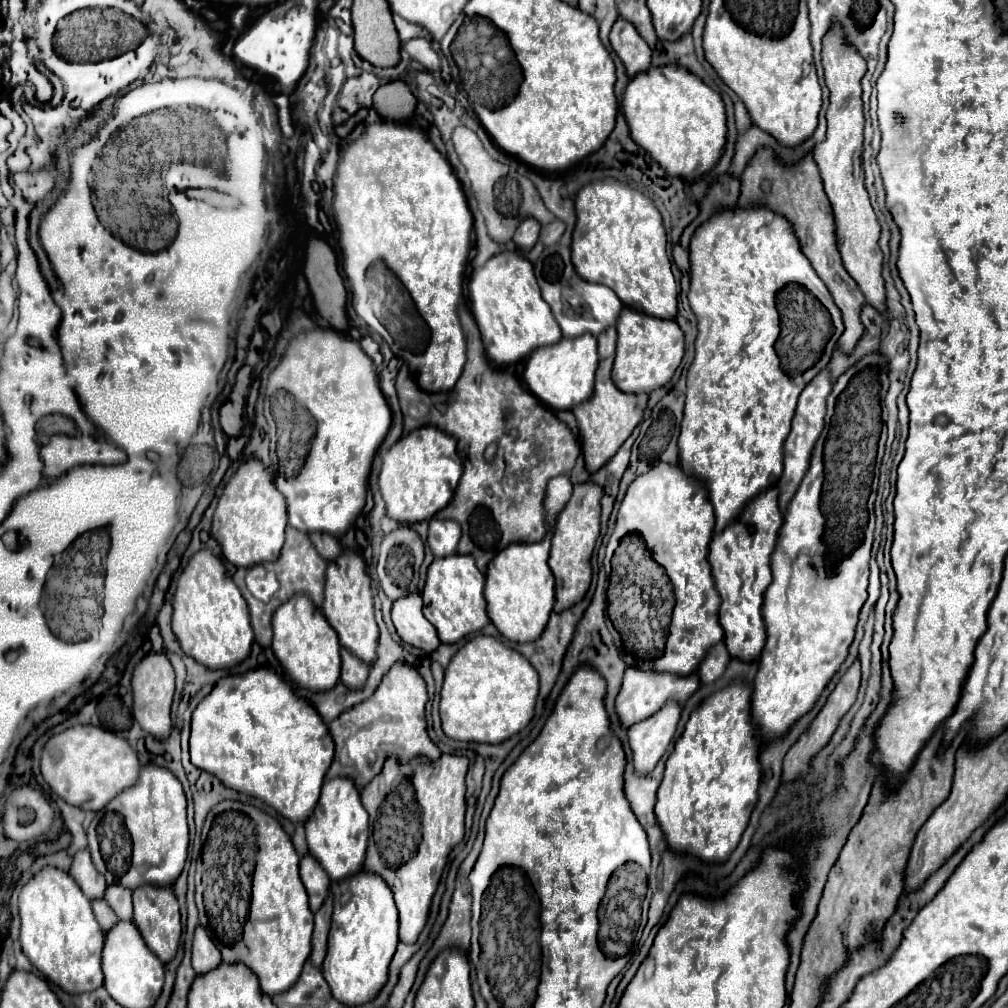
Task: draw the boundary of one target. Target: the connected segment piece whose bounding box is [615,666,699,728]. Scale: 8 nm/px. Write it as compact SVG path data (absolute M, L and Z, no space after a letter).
M629 666L625 672L625 680L621 686L621 692L615 700L615 708L619 714L619 720L623 728L629 728L637 724L639 720L645 720L645 716L651 716L665 704L665 700L677 700L679 704L685 704L685 700L699 688L699 676L693 672L691 676L677 676L671 672L651 672L651 670L641 670L637 666Z

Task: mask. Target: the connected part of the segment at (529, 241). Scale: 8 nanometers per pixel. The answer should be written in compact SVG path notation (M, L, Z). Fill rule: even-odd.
M527 218L515 230L513 242L517 244L519 250L531 250L539 238L539 232L541 232L541 224L535 218Z

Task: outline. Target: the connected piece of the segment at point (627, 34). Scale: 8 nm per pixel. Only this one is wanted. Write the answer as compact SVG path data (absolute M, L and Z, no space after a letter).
M619 16L611 28L609 40L611 40L611 48L625 64L629 76L645 72L651 66L649 46L645 44L645 40L639 36L639 32L629 20Z

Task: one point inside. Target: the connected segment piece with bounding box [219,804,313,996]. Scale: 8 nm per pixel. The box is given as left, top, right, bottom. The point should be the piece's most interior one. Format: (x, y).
(276, 941)

